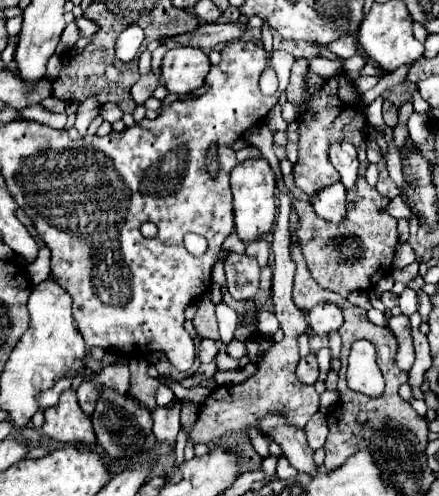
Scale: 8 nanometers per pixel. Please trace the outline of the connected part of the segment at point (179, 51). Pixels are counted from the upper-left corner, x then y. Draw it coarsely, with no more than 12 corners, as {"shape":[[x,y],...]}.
{"shape":[[168,49],[162,79],[170,93],[188,95],[210,71],[206,51]]}

